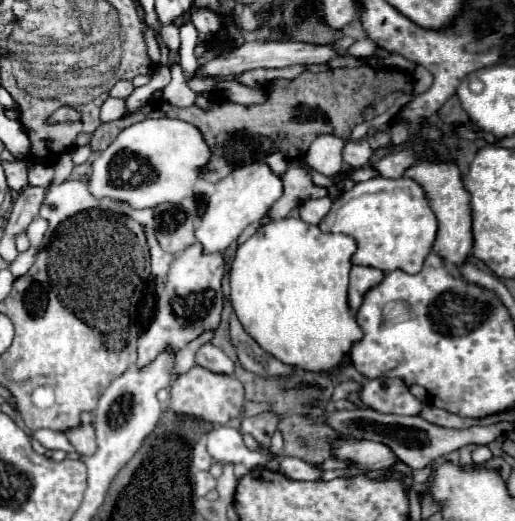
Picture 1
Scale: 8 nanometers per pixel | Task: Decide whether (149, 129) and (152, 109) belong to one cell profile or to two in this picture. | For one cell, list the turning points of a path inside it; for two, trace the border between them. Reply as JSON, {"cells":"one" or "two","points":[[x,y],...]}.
{"cells":"two","points":[[100,152],[106,150],[122,130],[148,118],[158,119],[166,117],[184,120],[184,122],[189,122],[196,126],[203,137]]}

